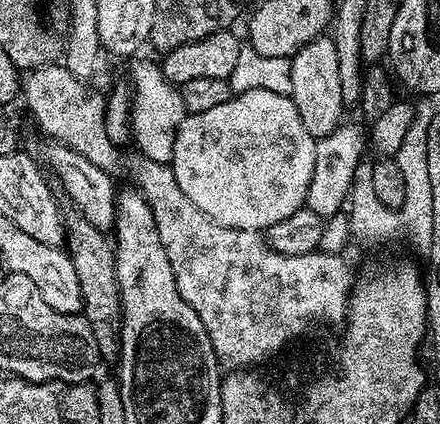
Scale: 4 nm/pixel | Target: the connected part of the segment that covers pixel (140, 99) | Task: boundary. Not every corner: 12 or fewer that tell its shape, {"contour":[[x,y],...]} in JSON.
{"contour":[[159,64],[132,71],[133,142],[171,164],[187,114]]}

